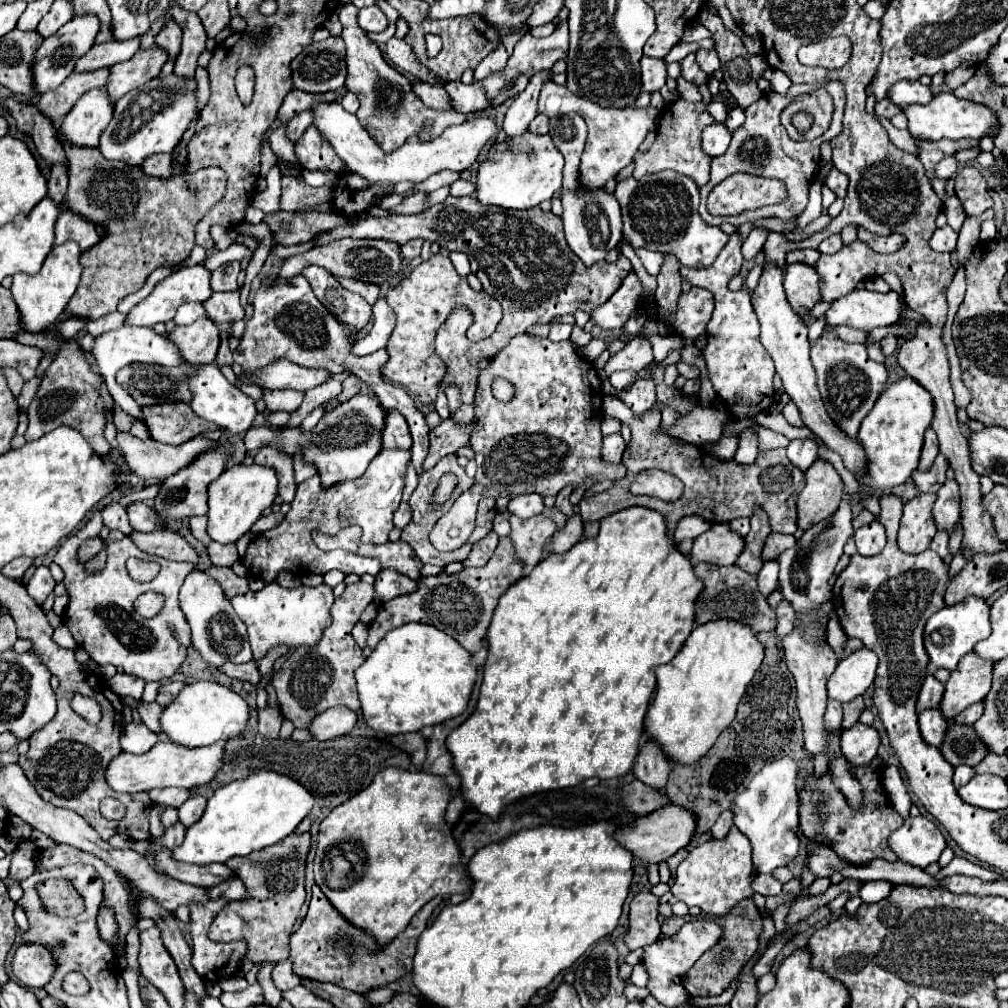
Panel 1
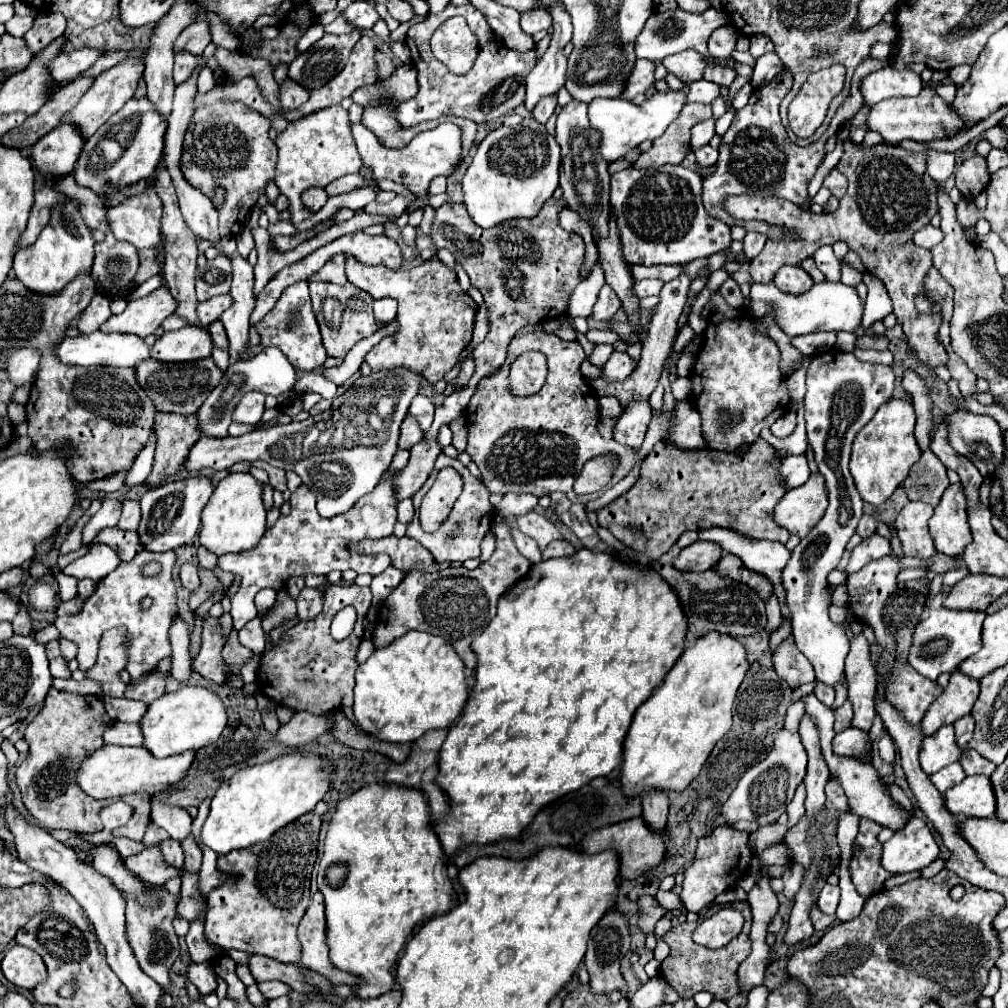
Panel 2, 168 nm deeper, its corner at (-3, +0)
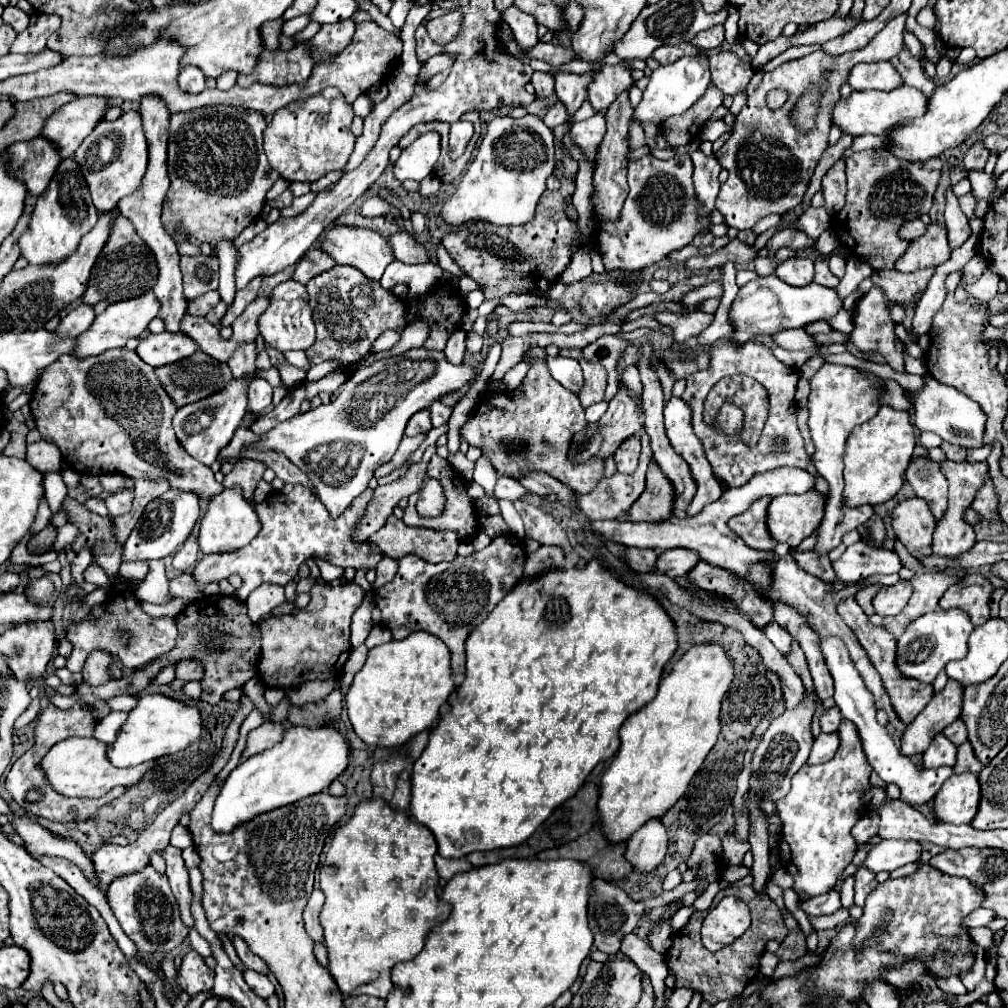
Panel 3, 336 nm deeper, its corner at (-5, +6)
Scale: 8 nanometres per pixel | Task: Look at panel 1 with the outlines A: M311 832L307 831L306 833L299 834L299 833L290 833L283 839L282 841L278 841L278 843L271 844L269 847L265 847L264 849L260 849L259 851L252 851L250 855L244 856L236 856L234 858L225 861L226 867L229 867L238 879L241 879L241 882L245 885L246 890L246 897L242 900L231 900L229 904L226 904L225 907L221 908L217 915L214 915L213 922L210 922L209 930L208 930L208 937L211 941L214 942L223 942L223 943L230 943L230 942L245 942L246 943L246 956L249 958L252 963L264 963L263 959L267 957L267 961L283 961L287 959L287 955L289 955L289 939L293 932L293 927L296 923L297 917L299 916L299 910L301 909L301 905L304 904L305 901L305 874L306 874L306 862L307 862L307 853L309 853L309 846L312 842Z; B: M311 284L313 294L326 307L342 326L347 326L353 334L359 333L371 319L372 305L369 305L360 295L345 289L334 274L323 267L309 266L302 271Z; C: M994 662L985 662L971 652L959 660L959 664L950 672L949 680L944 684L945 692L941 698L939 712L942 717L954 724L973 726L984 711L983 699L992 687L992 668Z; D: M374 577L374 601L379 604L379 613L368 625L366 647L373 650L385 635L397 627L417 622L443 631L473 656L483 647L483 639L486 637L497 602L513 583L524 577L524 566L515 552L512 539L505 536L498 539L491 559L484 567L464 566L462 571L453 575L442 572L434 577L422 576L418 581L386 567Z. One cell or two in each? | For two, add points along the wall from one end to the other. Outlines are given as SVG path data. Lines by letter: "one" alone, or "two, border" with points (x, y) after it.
A: one
B: one
C: two, border (981, 702), (967, 706), (953, 721)
D: two, border (418, 581), (415, 590), (405, 594), (398, 594), (379, 604)

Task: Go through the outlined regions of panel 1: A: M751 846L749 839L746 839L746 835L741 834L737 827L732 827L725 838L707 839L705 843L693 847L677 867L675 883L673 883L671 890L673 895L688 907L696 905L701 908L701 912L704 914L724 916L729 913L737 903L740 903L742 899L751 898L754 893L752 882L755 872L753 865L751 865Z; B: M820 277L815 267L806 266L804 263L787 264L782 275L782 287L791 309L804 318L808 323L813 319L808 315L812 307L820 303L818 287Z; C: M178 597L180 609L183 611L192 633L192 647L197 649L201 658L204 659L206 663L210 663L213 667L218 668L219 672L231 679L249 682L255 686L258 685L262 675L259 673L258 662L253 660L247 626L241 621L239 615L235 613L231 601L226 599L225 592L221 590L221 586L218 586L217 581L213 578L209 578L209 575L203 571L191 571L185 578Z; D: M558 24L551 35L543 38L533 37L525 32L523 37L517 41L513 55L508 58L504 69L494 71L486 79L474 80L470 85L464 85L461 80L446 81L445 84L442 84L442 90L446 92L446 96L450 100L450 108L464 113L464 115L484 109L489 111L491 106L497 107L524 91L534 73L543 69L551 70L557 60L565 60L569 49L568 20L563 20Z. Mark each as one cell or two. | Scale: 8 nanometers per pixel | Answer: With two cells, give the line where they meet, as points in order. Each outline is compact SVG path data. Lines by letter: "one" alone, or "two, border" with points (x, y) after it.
A: one
B: one
C: two, border (252, 660), (244, 663), (228, 661), (223, 662), (217, 667)
D: one

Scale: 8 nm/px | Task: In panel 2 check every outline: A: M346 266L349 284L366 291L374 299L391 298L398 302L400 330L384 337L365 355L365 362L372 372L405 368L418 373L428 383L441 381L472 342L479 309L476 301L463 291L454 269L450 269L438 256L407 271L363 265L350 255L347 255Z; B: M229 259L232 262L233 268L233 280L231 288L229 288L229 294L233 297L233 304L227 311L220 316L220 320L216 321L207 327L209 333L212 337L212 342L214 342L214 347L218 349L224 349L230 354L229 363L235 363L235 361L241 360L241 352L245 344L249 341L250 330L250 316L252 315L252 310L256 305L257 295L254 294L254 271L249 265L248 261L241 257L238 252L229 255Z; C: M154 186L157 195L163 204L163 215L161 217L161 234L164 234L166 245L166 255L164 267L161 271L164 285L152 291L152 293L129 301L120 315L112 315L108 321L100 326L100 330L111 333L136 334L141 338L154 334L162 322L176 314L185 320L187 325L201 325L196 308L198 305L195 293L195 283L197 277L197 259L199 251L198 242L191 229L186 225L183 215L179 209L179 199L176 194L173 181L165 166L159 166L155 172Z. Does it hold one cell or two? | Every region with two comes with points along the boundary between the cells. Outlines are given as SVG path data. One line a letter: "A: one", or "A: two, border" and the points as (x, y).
A: one
B: two, border (220, 319), (227, 336), (228, 350)
C: two, border (164, 285), (178, 300), (176, 313)

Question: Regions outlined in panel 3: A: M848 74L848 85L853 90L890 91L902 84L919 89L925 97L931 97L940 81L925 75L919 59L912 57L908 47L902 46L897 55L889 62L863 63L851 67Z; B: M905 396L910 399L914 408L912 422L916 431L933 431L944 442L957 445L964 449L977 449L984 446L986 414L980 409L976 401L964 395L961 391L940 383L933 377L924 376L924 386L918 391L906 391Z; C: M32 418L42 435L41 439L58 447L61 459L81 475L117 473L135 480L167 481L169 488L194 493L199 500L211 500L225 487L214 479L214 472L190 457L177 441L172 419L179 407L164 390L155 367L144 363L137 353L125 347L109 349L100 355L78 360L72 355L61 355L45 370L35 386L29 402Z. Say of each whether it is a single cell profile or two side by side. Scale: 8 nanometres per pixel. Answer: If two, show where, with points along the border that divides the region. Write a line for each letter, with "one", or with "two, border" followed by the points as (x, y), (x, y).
A: two, border (890, 62), (902, 78), (903, 83)
B: one
C: one

